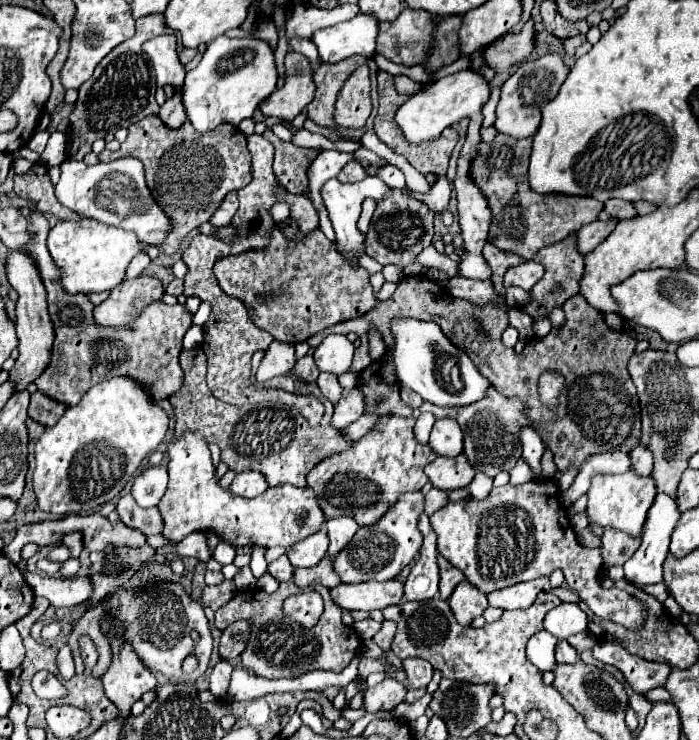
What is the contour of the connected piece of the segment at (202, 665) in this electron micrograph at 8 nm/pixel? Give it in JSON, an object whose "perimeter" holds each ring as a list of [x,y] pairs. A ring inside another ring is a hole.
{"perimeter":[[[165,582],[163,586],[155,586],[145,594],[135,594],[135,592],[123,592],[113,596],[109,602],[85,612],[85,616],[81,620],[75,622],[69,644],[73,646],[73,656],[75,656],[75,670],[77,674],[85,672],[85,662],[81,656],[81,646],[79,640],[81,636],[89,636],[97,648],[97,664],[93,666],[93,676],[101,678],[105,674],[105,670],[111,664],[111,648],[107,638],[103,636],[101,628],[99,628],[99,618],[101,616],[109,616],[113,622],[113,626],[117,626],[117,632],[125,634],[125,640],[129,640],[135,648],[135,652],[139,654],[139,658],[143,660],[143,664],[147,668],[151,668],[153,672],[161,672],[167,678],[179,678],[185,682],[193,682],[199,676],[203,676],[203,672],[207,670],[209,664],[209,656],[213,650],[213,638],[209,632],[209,624],[207,618],[203,614],[203,606],[199,602],[195,602],[183,588],[181,584],[171,584]],[[191,632],[199,634],[199,640],[195,642],[191,638]],[[187,656],[195,656],[197,658],[197,668],[191,674],[183,672],[183,660]]]}

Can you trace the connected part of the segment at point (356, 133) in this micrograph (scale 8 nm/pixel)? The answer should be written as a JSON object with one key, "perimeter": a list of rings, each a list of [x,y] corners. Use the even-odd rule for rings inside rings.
{"perimeter":[[[353,56],[353,58],[347,58],[347,60],[339,62],[339,64],[319,64],[319,66],[315,68],[315,72],[313,72],[313,80],[315,80],[315,86],[317,86],[317,90],[315,90],[315,98],[313,98],[313,102],[308,104],[306,107],[307,117],[315,122],[315,124],[319,124],[319,126],[327,126],[327,128],[333,128],[333,130],[337,130],[337,132],[339,132],[343,138],[347,138],[347,140],[355,140],[355,138],[361,138],[361,134],[373,126],[373,118],[375,118],[377,115],[377,72],[378,68],[373,59],[365,58],[365,56]],[[361,64],[367,64],[370,71],[370,94],[372,102],[371,115],[369,120],[367,120],[367,124],[365,124],[363,128],[359,128],[359,130],[339,128],[339,126],[335,126],[335,120],[333,120],[333,110],[335,110],[335,102],[337,102],[337,96],[339,96],[339,92],[341,92],[341,86],[343,86],[343,82],[345,82],[345,80],[351,76],[351,70],[357,70]]]}

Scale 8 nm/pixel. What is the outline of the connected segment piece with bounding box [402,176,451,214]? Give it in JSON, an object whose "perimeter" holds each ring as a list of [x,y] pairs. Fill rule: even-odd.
{"perimeter":[[[441,176],[441,178],[437,180],[437,184],[425,194],[410,192],[406,189],[402,190],[405,194],[409,194],[419,200],[419,202],[427,204],[435,214],[441,214],[441,212],[447,208],[447,204],[449,204],[449,194],[451,194],[451,186],[449,186],[449,182],[447,182],[445,176]]]}

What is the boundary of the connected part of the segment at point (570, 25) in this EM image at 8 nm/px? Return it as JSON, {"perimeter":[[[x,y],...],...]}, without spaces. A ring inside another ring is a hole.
{"perimeter":[[[543,2],[539,10],[541,10],[541,18],[543,18],[545,30],[549,34],[561,38],[561,40],[589,32],[589,26],[587,26],[585,20],[581,20],[581,22],[567,22],[567,20],[563,20],[559,16],[559,12],[557,12],[555,2]]]}

